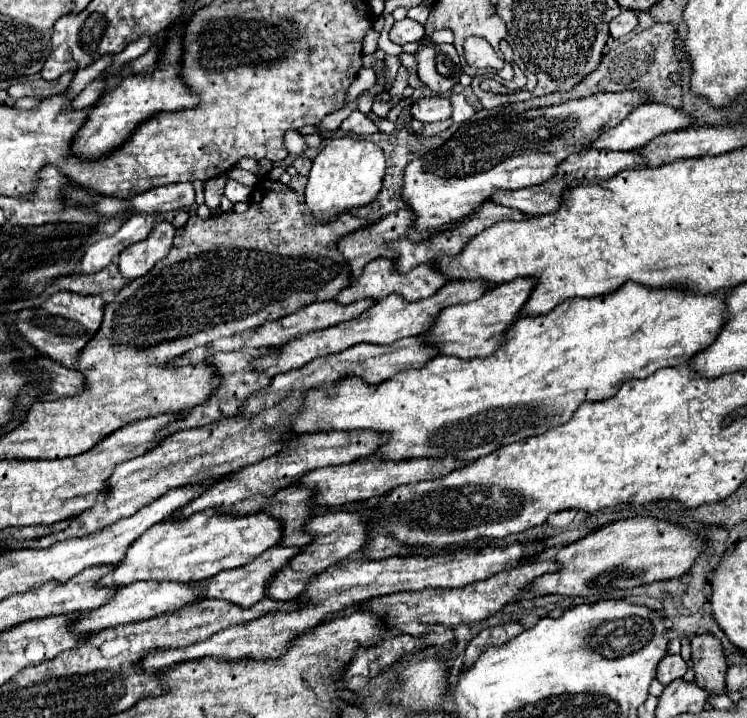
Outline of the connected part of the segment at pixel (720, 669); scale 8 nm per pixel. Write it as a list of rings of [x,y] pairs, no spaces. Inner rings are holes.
[[[694,636],[692,642],[692,662],[696,684],[710,694],[720,694],[726,690],[726,658],[722,652],[722,644],[716,636]]]

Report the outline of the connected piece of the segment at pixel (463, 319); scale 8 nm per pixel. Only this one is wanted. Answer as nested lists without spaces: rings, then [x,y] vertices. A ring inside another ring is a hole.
[[[516,278],[512,282],[488,290],[482,298],[474,302],[448,306],[446,310],[440,312],[430,332],[426,332],[428,342],[434,344],[440,350],[440,354],[458,356],[464,360],[490,356],[504,340],[506,330],[520,318],[522,306],[530,298],[534,286],[536,286],[536,278]]]

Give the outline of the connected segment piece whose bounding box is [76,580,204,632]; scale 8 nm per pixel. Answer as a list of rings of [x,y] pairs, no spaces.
[[[134,582],[132,586],[124,586],[116,592],[116,596],[96,608],[86,612],[84,618],[80,618],[80,622],[76,622],[76,630],[104,630],[110,626],[118,626],[118,624],[130,624],[130,622],[140,622],[140,620],[148,620],[148,618],[156,618],[174,610],[182,610],[188,604],[196,604],[204,600],[204,592],[198,588],[196,582]]]

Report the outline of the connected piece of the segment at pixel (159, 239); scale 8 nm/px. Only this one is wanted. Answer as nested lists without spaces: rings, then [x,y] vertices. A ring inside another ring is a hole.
[[[170,222],[156,224],[146,240],[138,242],[136,246],[130,246],[120,254],[118,258],[120,274],[126,280],[134,280],[148,274],[154,268],[154,264],[170,252],[174,234],[176,230],[172,228]]]

